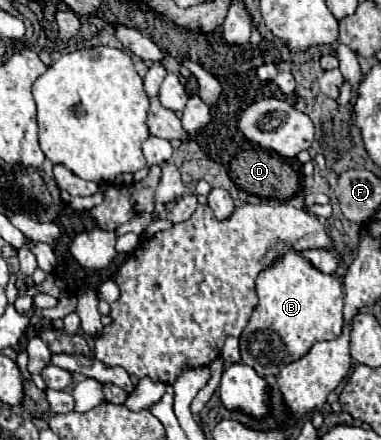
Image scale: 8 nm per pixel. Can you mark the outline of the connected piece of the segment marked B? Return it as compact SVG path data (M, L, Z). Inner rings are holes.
M285 251L283 257L259 273L255 285L259 303L239 341L241 363L253 367L261 377L279 375L281 367L301 359L313 343L341 335L345 305L341 281L315 269L299 251Z

